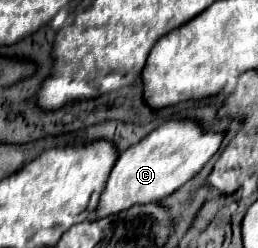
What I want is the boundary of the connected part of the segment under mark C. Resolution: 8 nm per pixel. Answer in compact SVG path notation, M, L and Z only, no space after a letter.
M169 120L161 124L139 144L133 144L119 154L117 164L113 166L113 172L105 184L105 192L101 194L95 220L123 212L123 208L131 208L133 204L161 202L203 168L203 164L219 150L221 140L223 134L207 134L193 120Z

